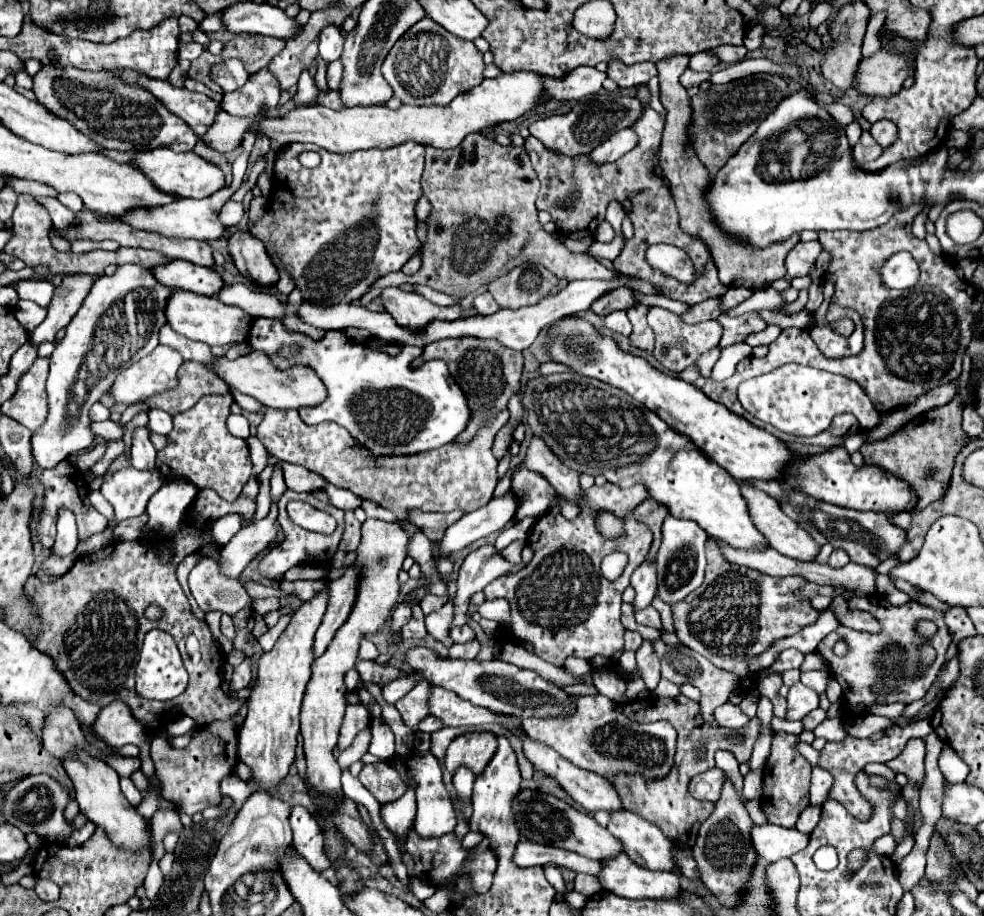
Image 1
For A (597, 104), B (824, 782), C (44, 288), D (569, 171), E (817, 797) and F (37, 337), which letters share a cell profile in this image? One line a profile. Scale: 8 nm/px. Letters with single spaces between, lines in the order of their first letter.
A
B E
C
D
F

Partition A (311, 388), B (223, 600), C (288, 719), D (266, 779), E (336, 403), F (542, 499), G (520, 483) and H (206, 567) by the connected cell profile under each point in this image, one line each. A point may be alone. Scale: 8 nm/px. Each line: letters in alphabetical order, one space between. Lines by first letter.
A
B H
C D
E
F G

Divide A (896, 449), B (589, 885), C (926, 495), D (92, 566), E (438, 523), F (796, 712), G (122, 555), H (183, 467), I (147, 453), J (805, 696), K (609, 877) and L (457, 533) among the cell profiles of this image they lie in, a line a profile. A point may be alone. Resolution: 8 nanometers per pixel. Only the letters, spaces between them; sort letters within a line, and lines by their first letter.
A C
B
D G
E
F J
H
I
K
L

